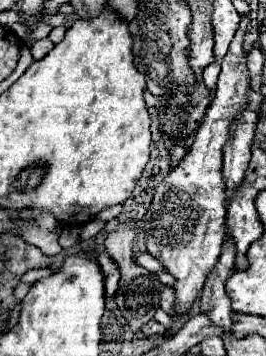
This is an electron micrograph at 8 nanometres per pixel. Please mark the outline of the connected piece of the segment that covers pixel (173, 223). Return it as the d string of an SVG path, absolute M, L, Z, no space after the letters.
M239 29L223 59L223 69L217 81L213 103L209 105L205 119L195 135L195 143L189 147L185 159L171 169L163 183L155 189L153 203L143 217L141 235L145 237L147 253L153 255L167 273L175 277L175 315L191 311L193 301L201 293L201 287L209 275L209 267L217 263L221 245L225 241L225 179L221 179L223 145L229 139L229 123L235 115L247 107L247 53L243 51L245 31Z

